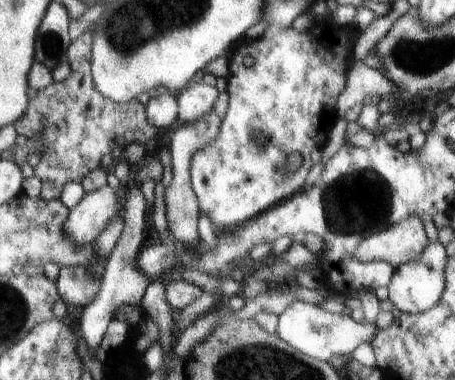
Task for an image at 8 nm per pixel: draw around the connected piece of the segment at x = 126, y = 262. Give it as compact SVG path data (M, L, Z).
M139 187L131 188L131 190L125 189L121 214L123 232L121 232L117 244L111 250L111 254L101 272L101 286L99 286L97 296L93 298L93 302L89 306L83 308L80 321L81 328L78 329L79 335L85 340L85 344L87 344L87 348L89 348L93 357L95 357L97 348L101 346L101 340L105 336L107 325L114 318L115 310L123 306L139 306L151 281L137 266L137 256L143 248L143 238L145 238L143 234L145 234L146 206L147 203Z

